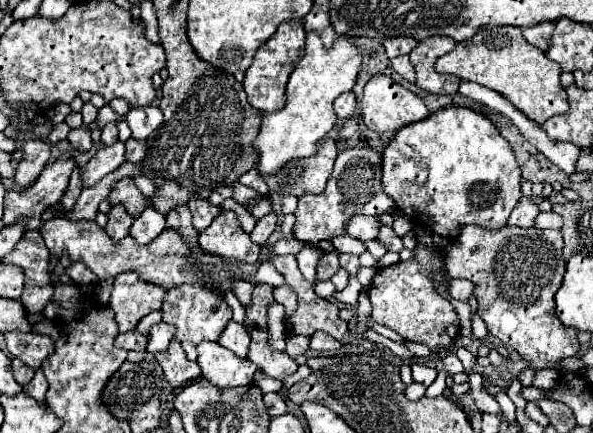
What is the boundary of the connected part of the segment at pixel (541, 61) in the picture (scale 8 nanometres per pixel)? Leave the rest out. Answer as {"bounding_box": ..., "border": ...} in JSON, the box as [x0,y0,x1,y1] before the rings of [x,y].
{"bounding_box":[436,27,568,123],"border":[[[492,27],[478,31],[470,41],[458,43],[454,51],[436,61],[438,73],[452,73],[460,79],[480,83],[488,89],[502,93],[524,115],[538,123],[546,123],[550,117],[568,111],[566,91],[560,85],[562,69],[550,61],[542,49],[530,45],[518,27]]]}

